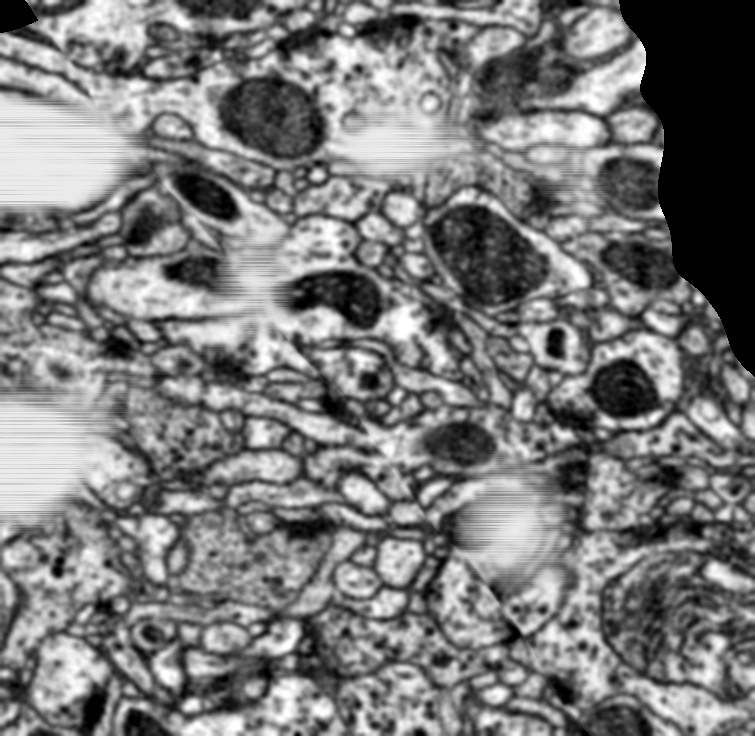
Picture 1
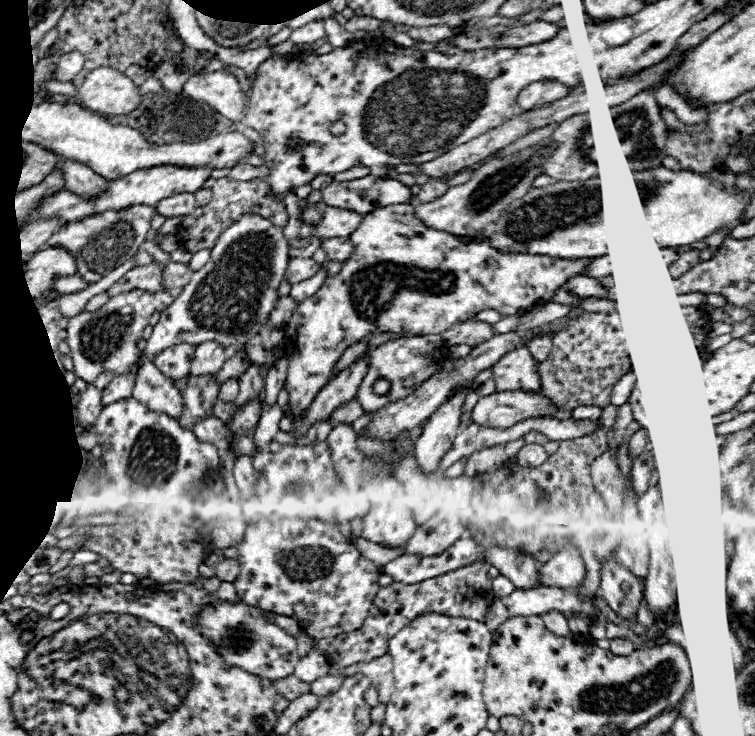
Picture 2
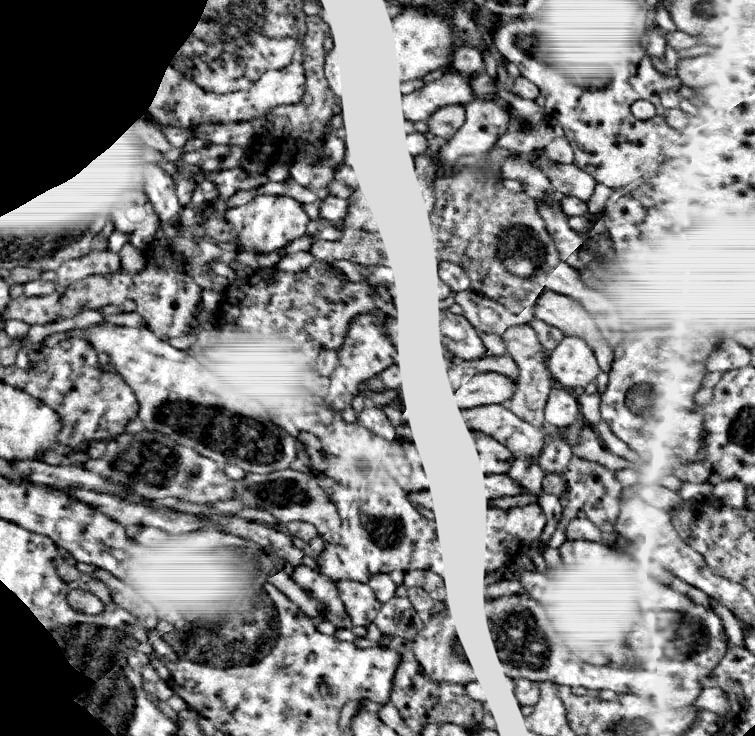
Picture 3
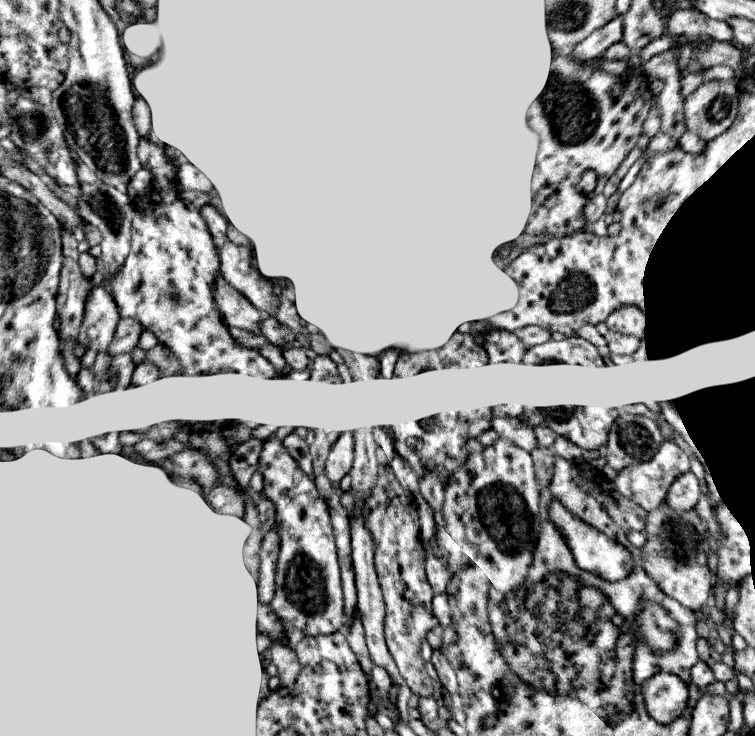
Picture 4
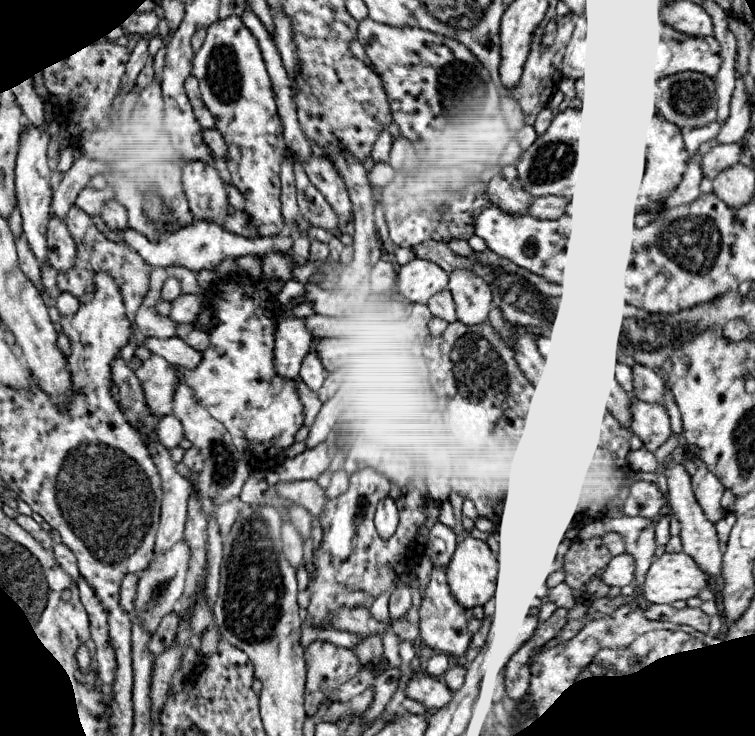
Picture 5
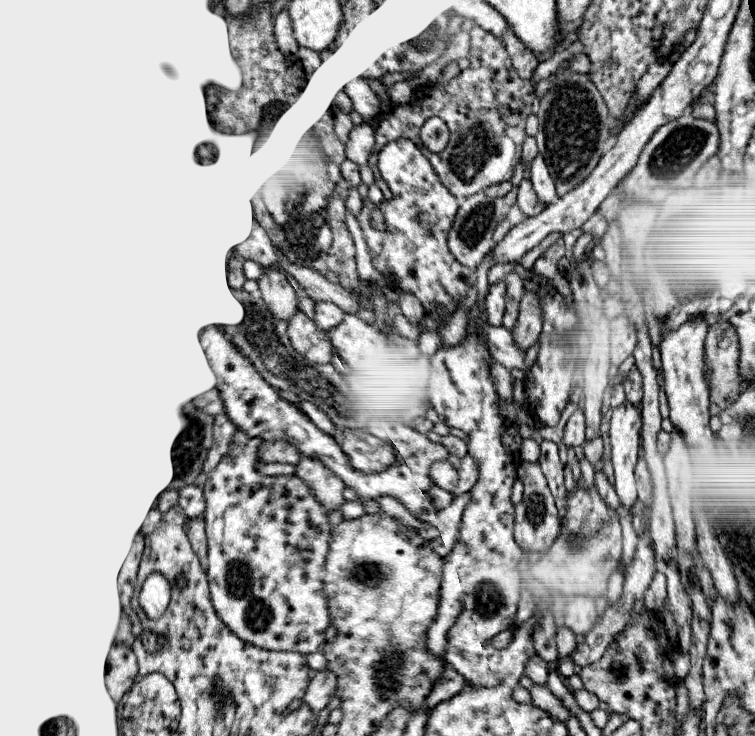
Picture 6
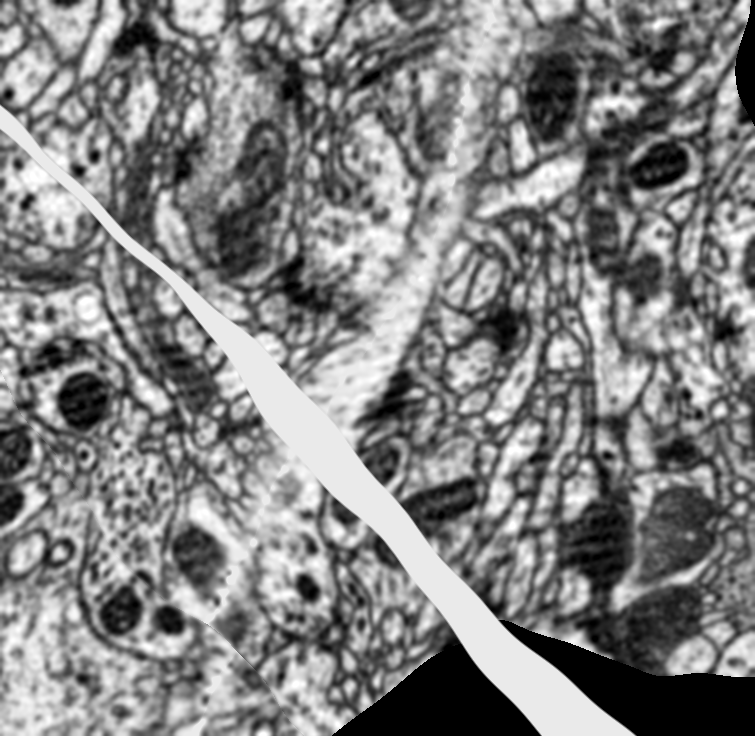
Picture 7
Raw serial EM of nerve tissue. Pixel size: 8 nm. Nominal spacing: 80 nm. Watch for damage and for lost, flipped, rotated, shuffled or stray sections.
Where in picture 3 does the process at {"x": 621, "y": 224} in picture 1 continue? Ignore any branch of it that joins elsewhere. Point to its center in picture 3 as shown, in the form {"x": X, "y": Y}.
{"x": 549, "y": 719}

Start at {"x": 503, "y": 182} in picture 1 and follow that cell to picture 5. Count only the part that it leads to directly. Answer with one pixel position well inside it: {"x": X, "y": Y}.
{"x": 96, "y": 252}

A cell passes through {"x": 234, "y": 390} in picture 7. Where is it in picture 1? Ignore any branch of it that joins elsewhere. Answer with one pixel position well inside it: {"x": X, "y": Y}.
{"x": 398, "y": 563}

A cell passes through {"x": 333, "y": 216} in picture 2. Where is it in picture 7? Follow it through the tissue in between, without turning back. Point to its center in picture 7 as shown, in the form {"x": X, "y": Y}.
{"x": 564, "y": 352}

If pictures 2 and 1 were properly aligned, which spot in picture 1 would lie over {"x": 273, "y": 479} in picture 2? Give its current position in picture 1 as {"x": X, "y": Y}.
{"x": 487, "y": 426}

